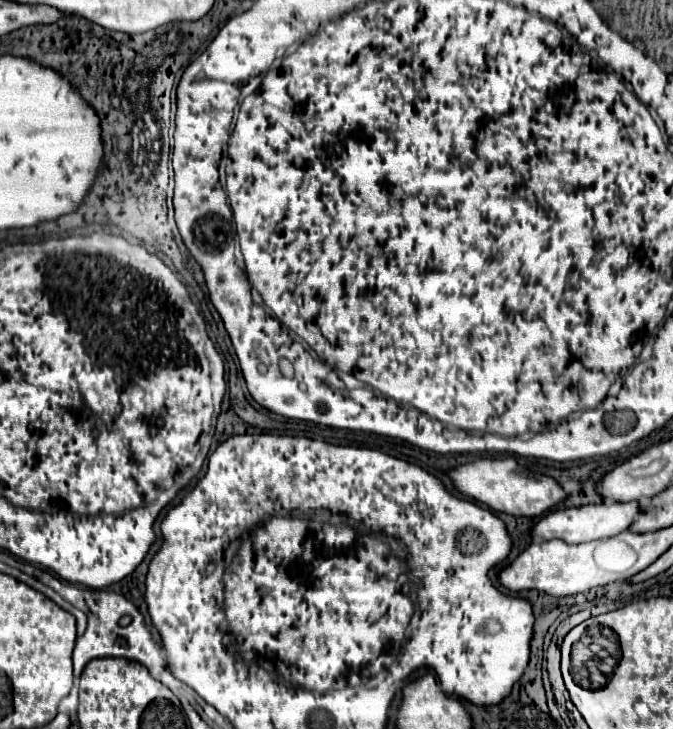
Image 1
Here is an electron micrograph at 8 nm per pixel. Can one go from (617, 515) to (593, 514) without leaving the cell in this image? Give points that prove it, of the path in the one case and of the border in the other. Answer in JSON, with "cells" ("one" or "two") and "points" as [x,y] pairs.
{"cells":"one","points":[[605,514]]}

